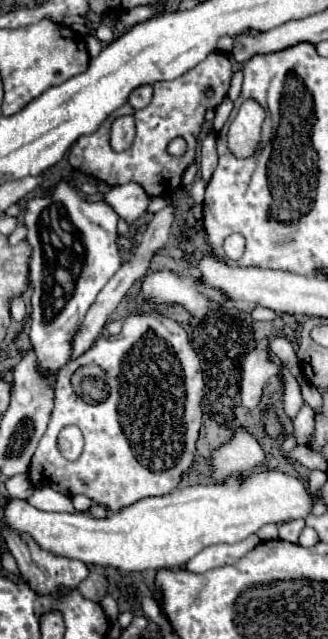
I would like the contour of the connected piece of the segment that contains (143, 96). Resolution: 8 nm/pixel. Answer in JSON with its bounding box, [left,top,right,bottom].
[130,85,152,109]

